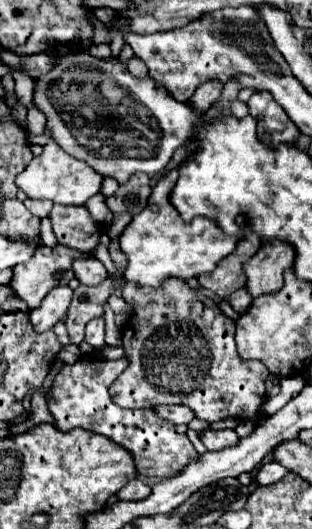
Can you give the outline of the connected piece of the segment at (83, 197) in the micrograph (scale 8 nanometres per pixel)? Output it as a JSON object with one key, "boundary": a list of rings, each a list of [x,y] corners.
{"boundary":[[[48,141],[40,157],[34,157],[32,163],[16,177],[16,185],[32,199],[50,199],[60,205],[84,205],[92,195],[102,187],[102,175],[94,171],[88,163],[82,163],[70,157],[58,143]]]}

